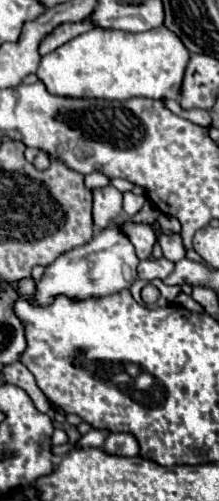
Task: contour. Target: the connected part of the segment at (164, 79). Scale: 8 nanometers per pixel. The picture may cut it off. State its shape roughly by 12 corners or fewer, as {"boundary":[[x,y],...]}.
{"boundary":[[91,29],[41,59],[49,93],[177,99],[169,29]]}

